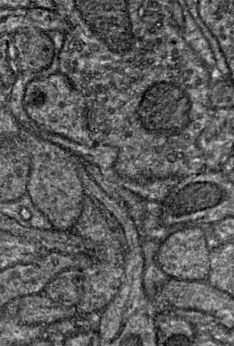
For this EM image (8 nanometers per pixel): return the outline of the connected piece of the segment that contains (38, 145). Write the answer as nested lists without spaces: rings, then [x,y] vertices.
[[[21,128],[18,137],[24,142],[31,157],[27,194],[35,207],[49,219],[54,229],[70,230],[81,214],[84,197],[84,191],[77,175],[77,165],[80,159],[29,130]]]

